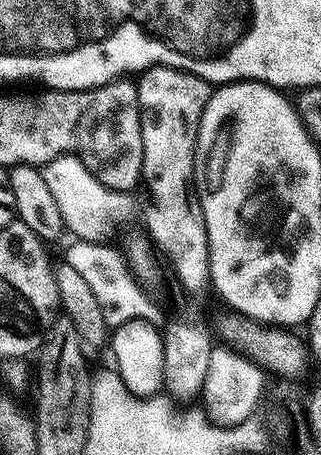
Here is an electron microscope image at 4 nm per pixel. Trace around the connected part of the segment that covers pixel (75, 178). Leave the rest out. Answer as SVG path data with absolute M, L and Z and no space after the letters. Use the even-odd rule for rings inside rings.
M71 155L55 157L42 172L46 179L46 187L50 187L50 195L54 195L54 203L58 203L58 211L62 211L64 228L73 238L86 241L105 242L106 233L112 224L124 213L130 199L128 193L119 193L106 187L87 169L78 158Z

